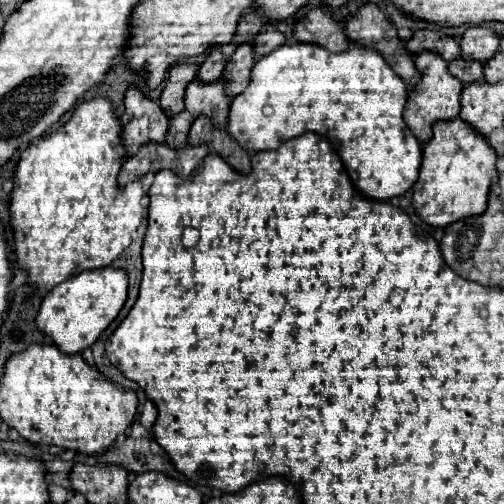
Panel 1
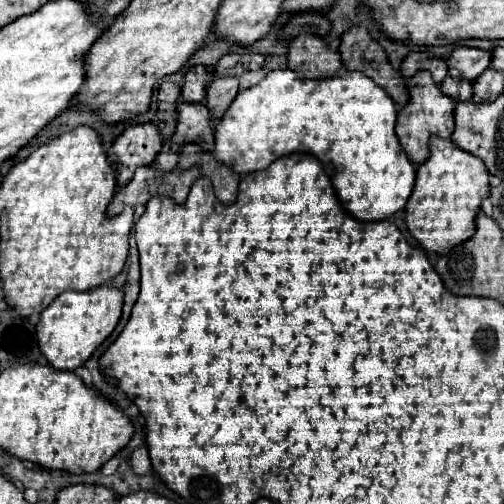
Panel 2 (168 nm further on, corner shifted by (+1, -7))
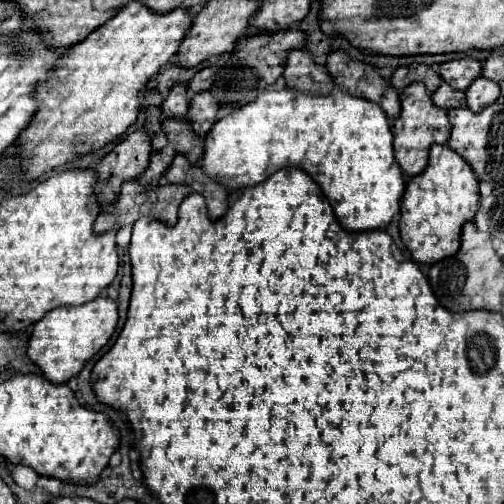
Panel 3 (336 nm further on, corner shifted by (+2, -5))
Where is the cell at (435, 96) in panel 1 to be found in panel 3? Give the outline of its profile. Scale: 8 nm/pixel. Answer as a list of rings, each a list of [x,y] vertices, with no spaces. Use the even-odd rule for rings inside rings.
[[[414,81],[410,87],[400,89],[400,101],[402,101],[402,111],[392,121],[394,157],[396,157],[396,161],[400,163],[400,167],[406,175],[418,175],[428,163],[430,145],[434,145],[434,143],[444,145],[450,137],[452,127],[450,127],[450,121],[448,121],[448,111],[436,107],[432,103],[432,97],[426,91],[426,87],[420,85],[418,81]]]

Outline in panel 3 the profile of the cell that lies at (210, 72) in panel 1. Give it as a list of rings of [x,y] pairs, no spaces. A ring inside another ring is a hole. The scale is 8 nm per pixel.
[[[178,83],[172,87],[170,95],[166,97],[166,101],[162,103],[162,111],[166,117],[188,117],[188,107],[190,107],[190,97],[186,91],[184,83]]]

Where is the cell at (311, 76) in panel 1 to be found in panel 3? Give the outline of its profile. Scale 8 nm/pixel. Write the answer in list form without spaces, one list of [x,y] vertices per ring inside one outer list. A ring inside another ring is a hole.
[[[290,87],[280,91],[264,89],[262,93],[258,93],[256,101],[236,107],[230,115],[214,123],[214,127],[206,135],[202,167],[210,177],[218,177],[222,185],[238,189],[262,183],[266,177],[282,167],[298,165],[314,181],[318,181],[344,229],[368,231],[386,227],[400,211],[406,183],[404,173],[394,159],[392,147],[392,131],[386,113],[380,109],[380,105],[364,97],[354,97],[344,89],[334,89],[328,95],[310,95],[306,91]]]

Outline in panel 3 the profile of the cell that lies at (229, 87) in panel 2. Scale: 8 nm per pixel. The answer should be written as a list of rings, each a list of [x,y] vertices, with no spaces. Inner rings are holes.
[[[202,91],[192,97],[188,119],[192,121],[192,127],[200,137],[206,137],[206,133],[212,129],[218,109],[220,105],[214,101],[214,95],[210,91]]]

